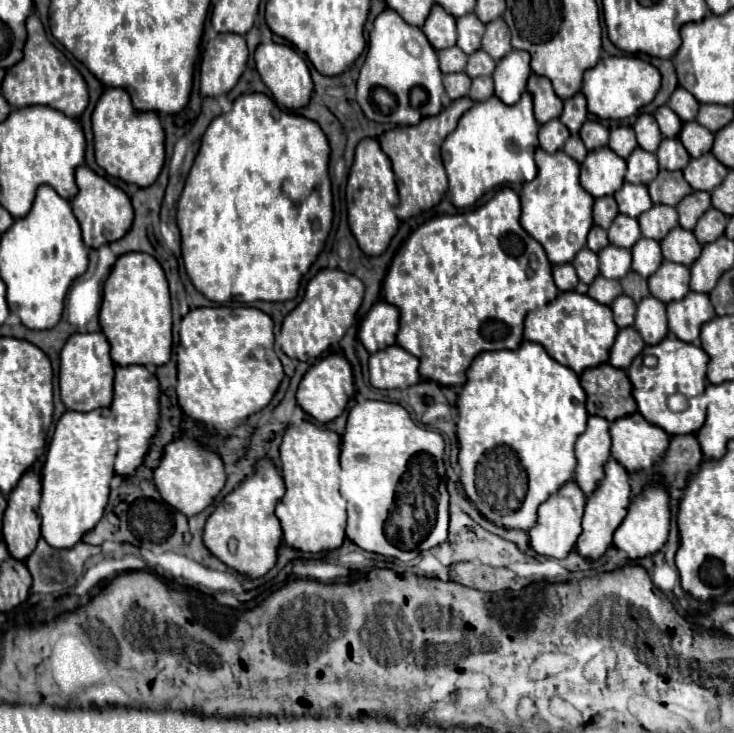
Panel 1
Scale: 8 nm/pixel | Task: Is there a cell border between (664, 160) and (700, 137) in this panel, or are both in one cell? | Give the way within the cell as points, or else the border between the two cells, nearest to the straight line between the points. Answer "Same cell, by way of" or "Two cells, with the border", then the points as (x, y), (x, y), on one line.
Two cells, with the border (677, 137), (680, 138), (682, 144), (684, 145), (684, 148), (686, 148), (691, 158)

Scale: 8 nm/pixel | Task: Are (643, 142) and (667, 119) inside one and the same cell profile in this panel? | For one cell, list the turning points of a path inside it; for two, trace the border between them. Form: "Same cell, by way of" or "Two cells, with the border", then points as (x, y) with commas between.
Two cells, with the border (653, 114), (654, 118), (656, 119), (656, 122), (658, 123), (658, 126), (660, 127), (660, 132), (662, 132), (663, 137)

